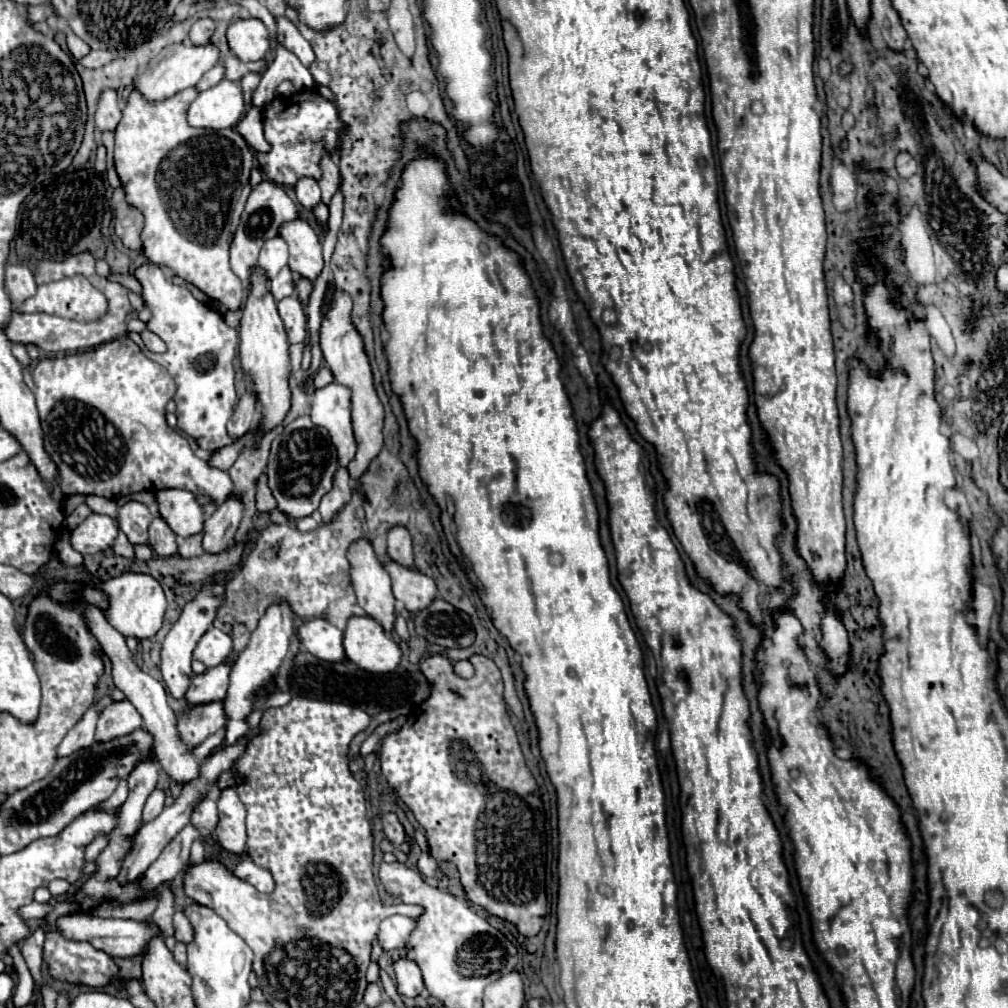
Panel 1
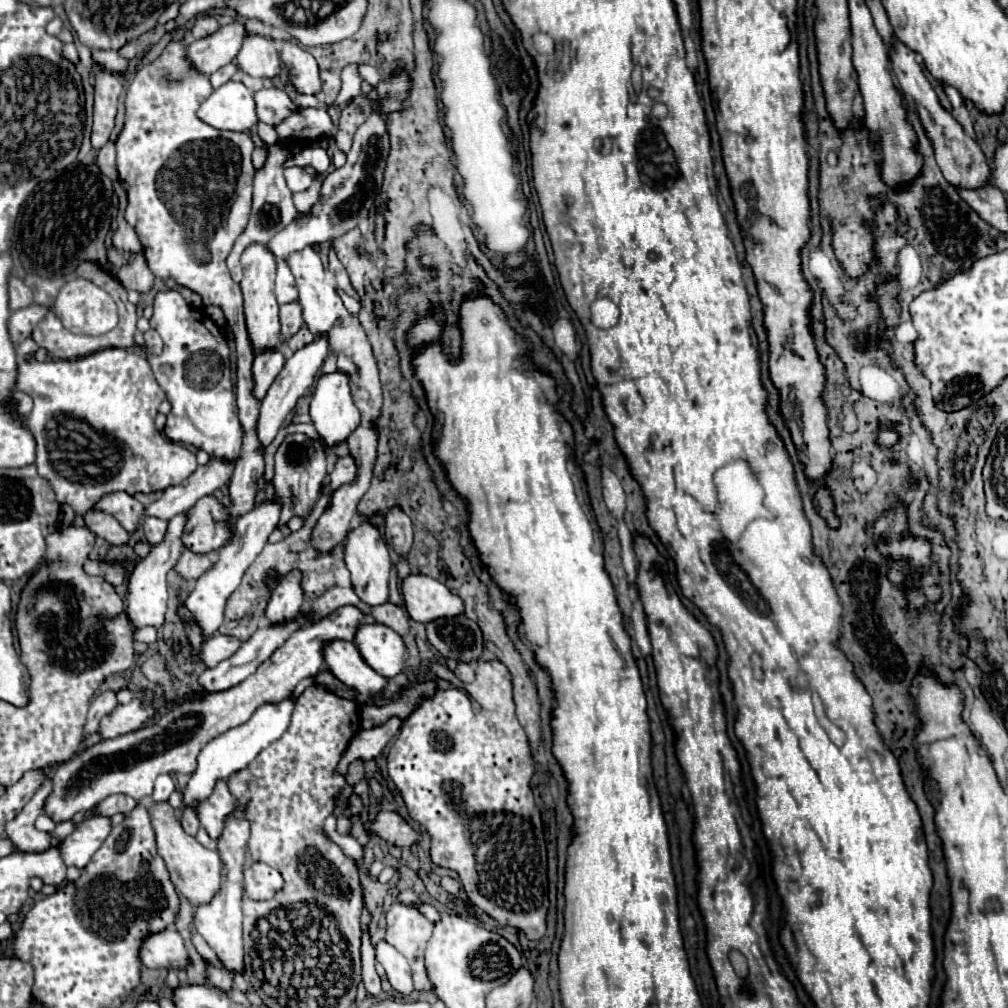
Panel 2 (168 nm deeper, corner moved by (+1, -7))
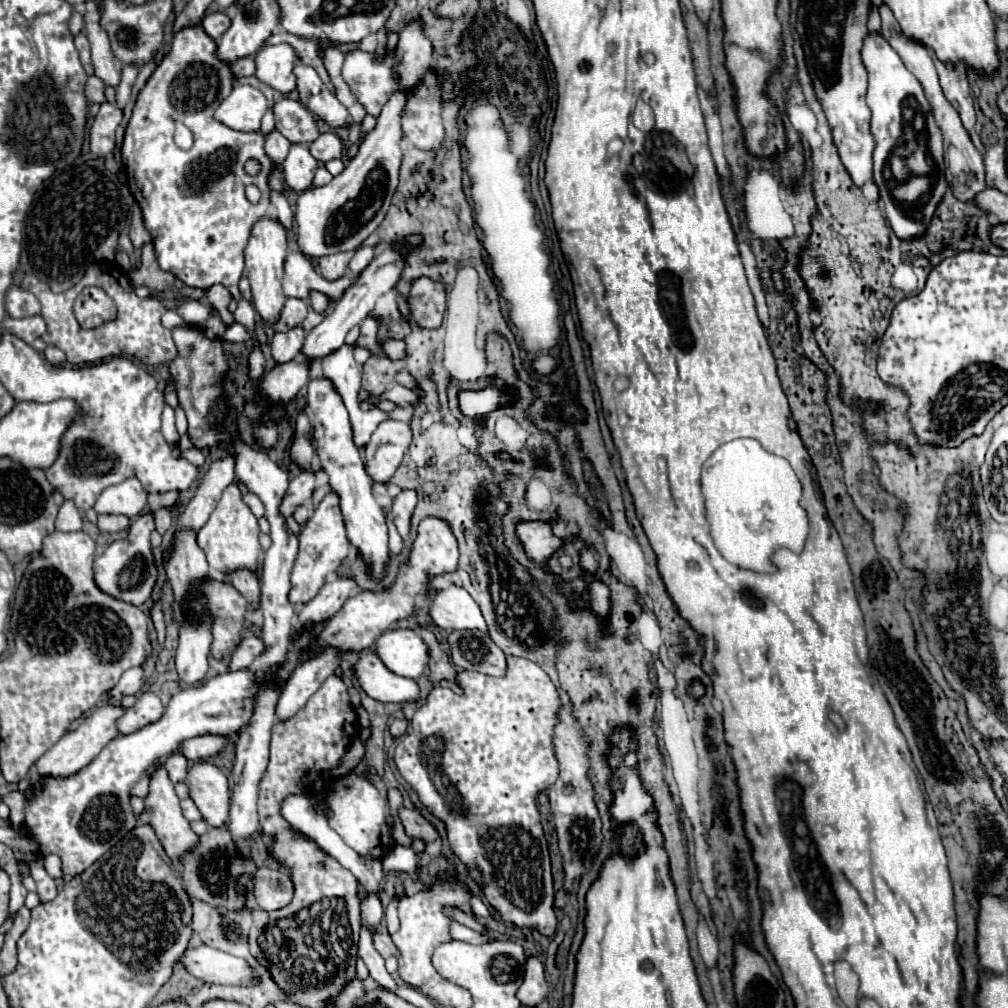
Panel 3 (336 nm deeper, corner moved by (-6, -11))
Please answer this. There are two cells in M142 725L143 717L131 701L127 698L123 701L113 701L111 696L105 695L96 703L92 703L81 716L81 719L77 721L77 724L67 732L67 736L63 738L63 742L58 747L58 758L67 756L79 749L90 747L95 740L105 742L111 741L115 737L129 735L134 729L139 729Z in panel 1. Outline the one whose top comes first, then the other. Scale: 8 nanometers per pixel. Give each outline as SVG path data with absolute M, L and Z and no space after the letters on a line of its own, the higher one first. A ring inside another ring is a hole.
M109 695L101 697L96 703L92 703L87 708L77 724L67 732L67 736L63 738L63 742L58 747L58 758L67 756L79 749L90 747L95 742L96 724L108 705L113 703L113 698Z
M127 698L123 701L113 701L101 713L94 738L100 742L111 741L115 737L129 735L142 725L143 717L131 701Z

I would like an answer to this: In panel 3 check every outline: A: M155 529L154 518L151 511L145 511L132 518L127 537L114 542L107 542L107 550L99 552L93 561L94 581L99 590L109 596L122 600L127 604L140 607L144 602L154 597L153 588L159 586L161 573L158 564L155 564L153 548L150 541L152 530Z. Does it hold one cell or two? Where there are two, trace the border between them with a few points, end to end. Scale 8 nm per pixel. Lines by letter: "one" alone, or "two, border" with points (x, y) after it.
A: one

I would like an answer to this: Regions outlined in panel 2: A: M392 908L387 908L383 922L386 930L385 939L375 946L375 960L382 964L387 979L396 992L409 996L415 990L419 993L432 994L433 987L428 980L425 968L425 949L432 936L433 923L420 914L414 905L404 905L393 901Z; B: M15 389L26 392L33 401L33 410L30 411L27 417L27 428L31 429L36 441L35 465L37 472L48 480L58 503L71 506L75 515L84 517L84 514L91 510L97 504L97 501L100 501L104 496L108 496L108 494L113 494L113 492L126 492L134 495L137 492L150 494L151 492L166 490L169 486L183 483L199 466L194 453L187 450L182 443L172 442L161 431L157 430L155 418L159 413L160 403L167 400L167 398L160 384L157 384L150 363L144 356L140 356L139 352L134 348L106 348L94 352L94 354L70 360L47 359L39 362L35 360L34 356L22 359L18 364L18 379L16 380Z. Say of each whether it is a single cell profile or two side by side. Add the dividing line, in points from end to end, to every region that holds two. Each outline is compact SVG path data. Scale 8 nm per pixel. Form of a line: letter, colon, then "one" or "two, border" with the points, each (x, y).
A: two, border (384, 940), (394, 947), (408, 963), (415, 989)
B: one

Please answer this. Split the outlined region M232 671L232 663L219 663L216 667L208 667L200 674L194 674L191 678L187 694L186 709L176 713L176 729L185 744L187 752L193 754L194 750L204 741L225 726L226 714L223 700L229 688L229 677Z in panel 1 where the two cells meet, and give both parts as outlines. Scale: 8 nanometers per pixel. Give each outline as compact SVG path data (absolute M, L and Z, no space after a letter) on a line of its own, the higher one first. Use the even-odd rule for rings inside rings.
M219 663L216 667L208 667L191 678L187 694L187 705L199 705L225 699L229 688L229 677L232 663Z
M223 700L187 705L186 709L176 713L176 729L189 754L193 754L201 743L219 731L225 723Z

